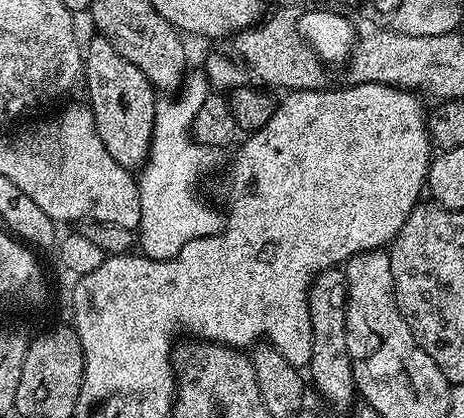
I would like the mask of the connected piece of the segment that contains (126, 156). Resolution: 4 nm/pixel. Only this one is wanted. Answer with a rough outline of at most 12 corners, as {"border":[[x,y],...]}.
{"border":[[94,34],[84,88],[100,142],[131,170],[150,156],[156,89]]}

